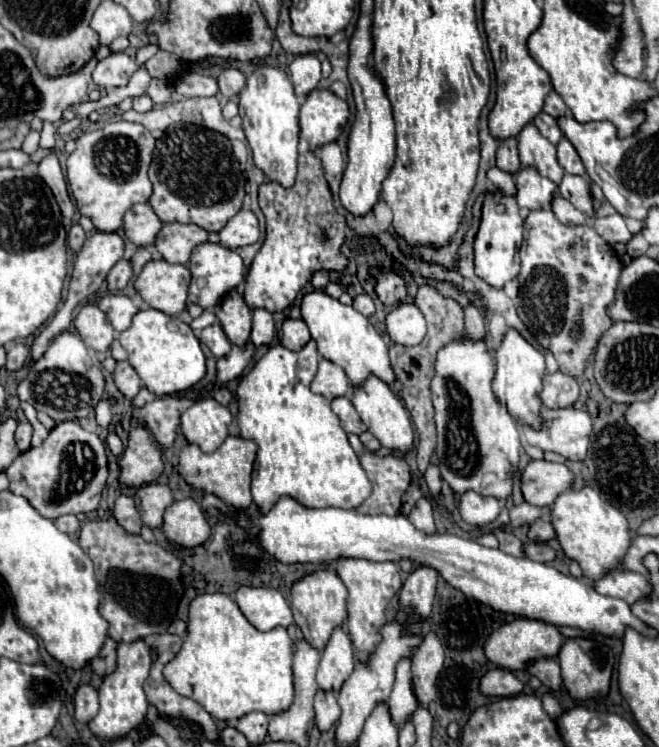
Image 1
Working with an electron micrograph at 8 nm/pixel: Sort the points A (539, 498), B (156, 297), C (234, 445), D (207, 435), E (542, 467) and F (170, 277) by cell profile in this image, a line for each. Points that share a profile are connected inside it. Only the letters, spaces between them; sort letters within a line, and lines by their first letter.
A E
B F
C
D

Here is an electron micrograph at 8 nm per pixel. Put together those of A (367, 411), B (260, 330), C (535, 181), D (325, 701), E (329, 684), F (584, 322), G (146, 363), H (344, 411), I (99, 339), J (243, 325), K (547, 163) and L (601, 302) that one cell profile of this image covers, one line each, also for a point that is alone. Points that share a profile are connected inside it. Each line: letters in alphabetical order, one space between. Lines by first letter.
A
B
C
D
E
F L
G
H
I
J
K

